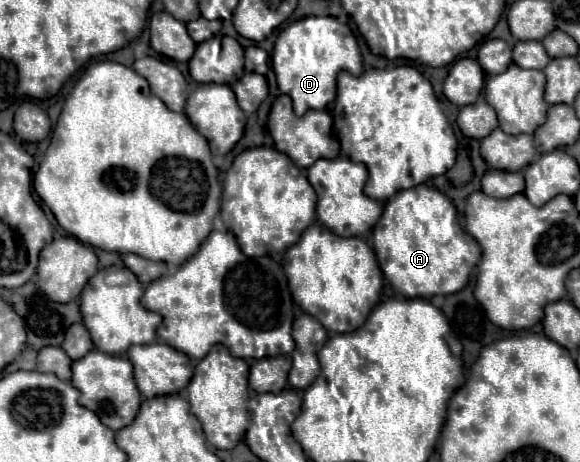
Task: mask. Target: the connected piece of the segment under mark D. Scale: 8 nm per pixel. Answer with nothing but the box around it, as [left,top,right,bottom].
[273,16,363,116]

